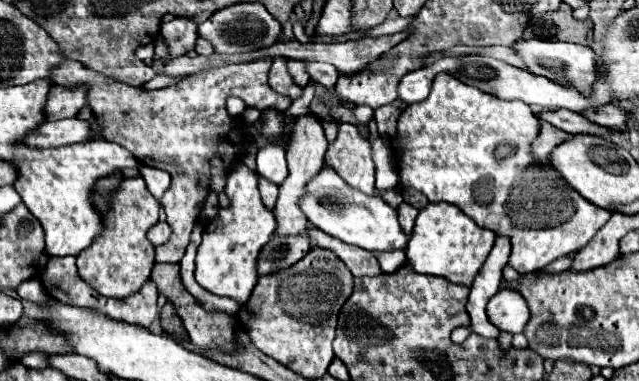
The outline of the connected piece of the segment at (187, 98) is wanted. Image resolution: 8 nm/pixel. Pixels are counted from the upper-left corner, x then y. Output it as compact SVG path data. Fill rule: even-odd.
M262 58L247 64L209 68L159 90L121 84L99 72L91 72L75 60L63 60L57 68L53 68L51 80L55 84L63 88L85 88L87 104L93 108L107 142L121 144L141 164L161 168L173 176L171 188L161 198L173 232L167 244L155 248L157 262L181 262L189 244L189 234L199 216L197 206L209 192L223 192L229 166L245 154L247 128L239 122L239 118L231 118L225 110L225 100L235 96L235 88L239 88L237 98L259 110L277 108L285 112L291 106L291 98L269 88L271 64L272 58Z

